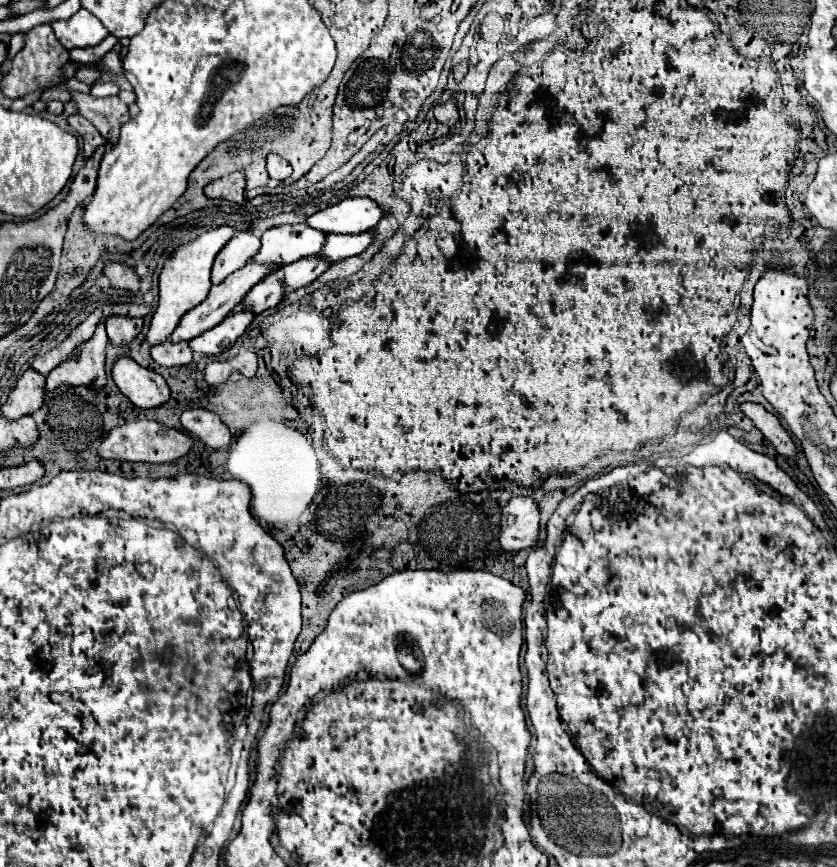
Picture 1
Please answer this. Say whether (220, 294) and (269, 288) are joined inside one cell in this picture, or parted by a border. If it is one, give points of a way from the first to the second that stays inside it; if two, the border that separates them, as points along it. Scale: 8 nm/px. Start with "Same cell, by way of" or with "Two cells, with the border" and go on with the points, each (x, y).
Two cells, with the border (238, 309), (237, 304), (240, 304), (241, 300), (244, 300), (245, 296), (258, 283), (261, 283), (269, 274), (280, 273)

